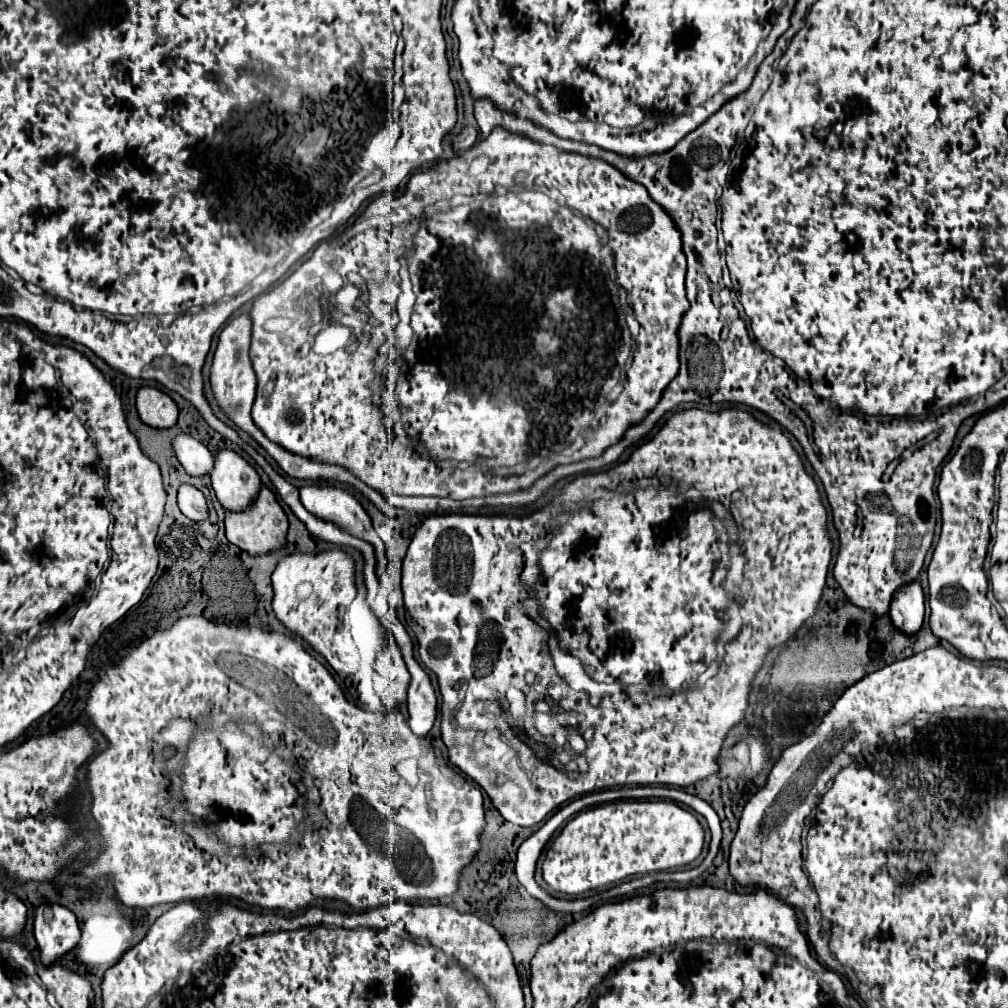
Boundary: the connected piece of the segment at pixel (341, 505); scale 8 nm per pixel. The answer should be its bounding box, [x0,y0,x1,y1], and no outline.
[301,487,373,535]

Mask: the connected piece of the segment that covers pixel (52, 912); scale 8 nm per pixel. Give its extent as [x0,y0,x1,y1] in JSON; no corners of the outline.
[35,905,81,965]

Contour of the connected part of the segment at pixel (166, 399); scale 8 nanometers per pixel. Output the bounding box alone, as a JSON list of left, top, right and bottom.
[137,387,179,429]

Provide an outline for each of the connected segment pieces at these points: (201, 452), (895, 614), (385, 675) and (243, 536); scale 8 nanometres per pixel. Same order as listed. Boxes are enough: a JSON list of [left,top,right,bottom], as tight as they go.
[[173,435,213,477],[889,583,925,635],[375,641,409,709],[225,485,289,555]]

